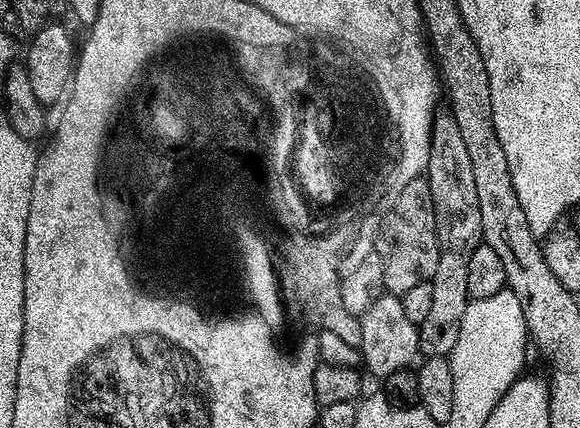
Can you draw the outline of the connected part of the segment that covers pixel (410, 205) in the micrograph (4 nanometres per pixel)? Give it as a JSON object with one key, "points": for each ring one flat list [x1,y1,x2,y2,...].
{"points":[[423,176,408,182,399,192,394,207,379,223,374,252,384,264,384,289,392,295,402,295,418,283,431,281,438,268,438,239,436,238,436,215,430,187]]}

